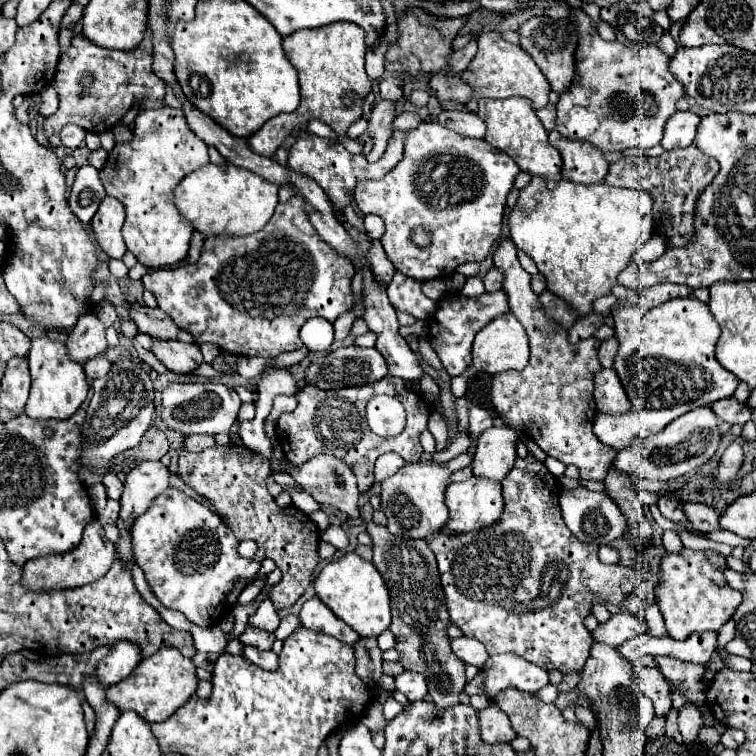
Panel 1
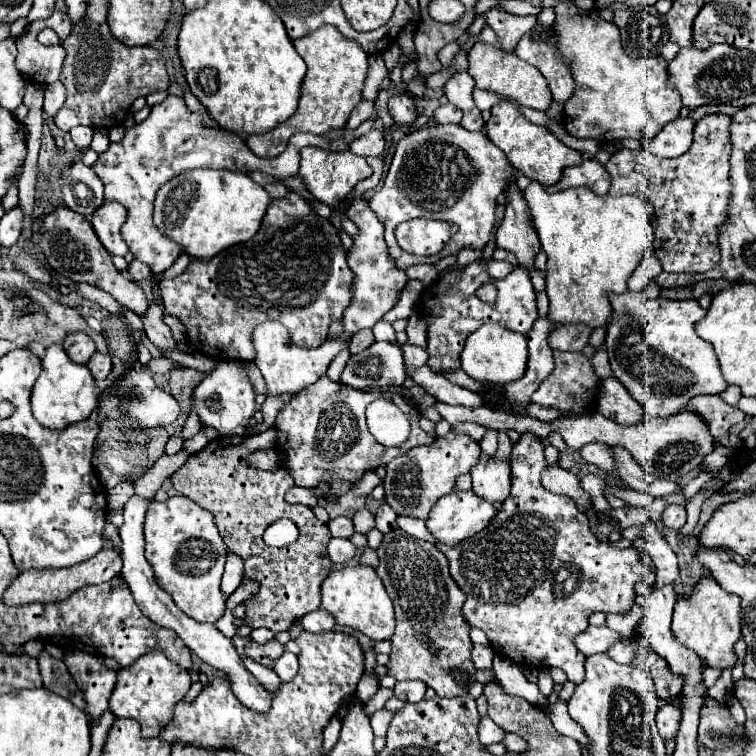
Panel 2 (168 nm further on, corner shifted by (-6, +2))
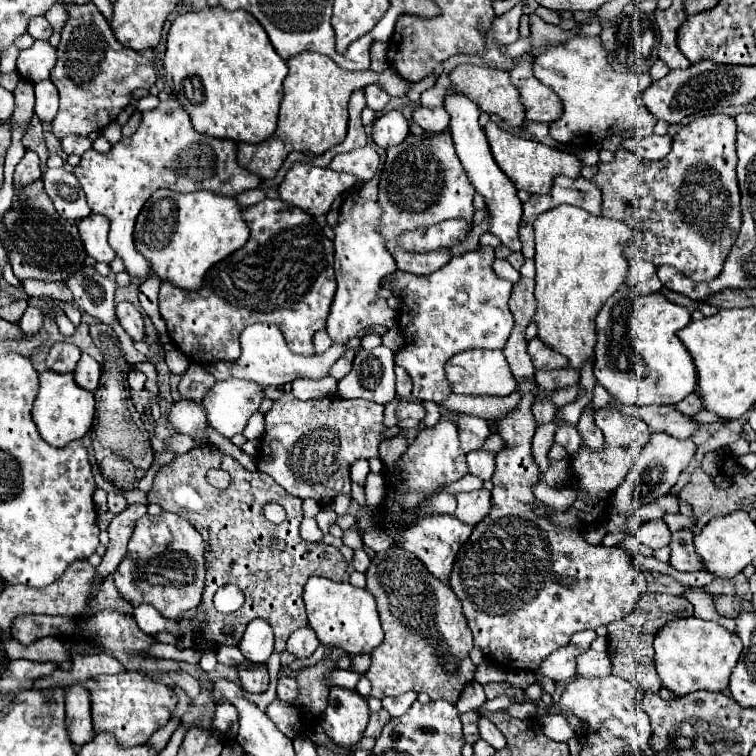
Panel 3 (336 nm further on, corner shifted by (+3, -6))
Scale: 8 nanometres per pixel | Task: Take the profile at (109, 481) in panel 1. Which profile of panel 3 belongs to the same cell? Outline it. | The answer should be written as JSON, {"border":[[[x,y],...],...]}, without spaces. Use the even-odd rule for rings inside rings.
{"border":[[[108,492],[108,510],[112,512],[112,514],[118,514],[118,512],[122,512],[124,508],[126,508],[126,498],[122,496],[122,494],[118,494],[118,492]]]}

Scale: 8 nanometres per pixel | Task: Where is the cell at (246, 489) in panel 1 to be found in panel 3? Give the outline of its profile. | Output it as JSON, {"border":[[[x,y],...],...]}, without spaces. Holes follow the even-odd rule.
{"border":[[[206,444],[190,450],[184,456],[176,456],[170,466],[162,466],[154,478],[154,486],[148,492],[148,502],[160,504],[162,510],[174,512],[180,518],[188,520],[206,542],[206,588],[202,596],[204,616],[194,616],[198,628],[194,630],[196,642],[212,640],[216,646],[236,646],[246,630],[246,626],[262,618],[266,620],[276,638],[276,650],[286,648],[288,636],[306,626],[306,608],[302,600],[304,584],[312,576],[324,576],[340,582],[348,568],[348,562],[342,558],[338,548],[322,542],[306,542],[300,536],[302,524],[302,500],[290,496],[280,484],[276,484],[264,472],[244,470],[232,456],[220,452],[216,446]],[[210,468],[226,470],[232,476],[232,484],[226,490],[214,488],[206,482],[206,472]],[[268,502],[278,502],[286,510],[286,520],[272,524],[264,518],[264,506]],[[276,536],[278,542],[270,544],[268,538]],[[234,584],[244,592],[244,604],[240,610],[230,614],[220,614],[214,608],[212,596],[220,586]],[[204,618],[206,622],[200,622]],[[224,628],[232,628],[230,634],[224,634]]]}

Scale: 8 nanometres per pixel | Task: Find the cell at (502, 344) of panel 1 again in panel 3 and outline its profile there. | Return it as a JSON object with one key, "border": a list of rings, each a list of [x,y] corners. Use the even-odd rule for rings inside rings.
{"border":[[[464,350],[456,354],[450,364],[446,364],[446,378],[456,394],[490,394],[490,396],[506,396],[516,390],[516,378],[508,366],[508,360],[502,350]]]}

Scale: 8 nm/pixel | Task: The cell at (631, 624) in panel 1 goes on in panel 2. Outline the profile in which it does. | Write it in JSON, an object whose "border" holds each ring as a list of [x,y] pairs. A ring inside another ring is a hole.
{"border":[[[589,626],[585,632],[575,636],[575,648],[587,658],[587,656],[593,656],[593,654],[607,652],[607,648],[611,644],[615,644],[617,640],[621,640],[621,636],[617,632],[613,632],[611,628]]]}

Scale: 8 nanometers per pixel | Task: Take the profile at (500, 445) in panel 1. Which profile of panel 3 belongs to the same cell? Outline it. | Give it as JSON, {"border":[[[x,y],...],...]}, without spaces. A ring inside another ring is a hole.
{"border":[[[484,488],[458,494],[456,516],[460,520],[466,520],[468,524],[478,524],[490,512],[490,508],[492,508],[492,496]]]}

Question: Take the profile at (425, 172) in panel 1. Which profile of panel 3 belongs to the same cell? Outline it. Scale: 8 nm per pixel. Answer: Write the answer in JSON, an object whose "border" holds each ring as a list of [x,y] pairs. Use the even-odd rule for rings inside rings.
{"border":[[[448,130],[424,140],[416,140],[414,136],[410,136],[402,144],[388,148],[388,158],[384,166],[386,168],[382,170],[378,192],[378,204],[382,208],[378,232],[386,240],[386,248],[396,260],[398,270],[428,276],[430,272],[436,272],[450,262],[450,250],[440,248],[428,254],[408,254],[396,244],[398,234],[452,218],[462,218],[470,222],[474,218],[474,188],[468,182],[468,176],[454,152],[452,136]]]}

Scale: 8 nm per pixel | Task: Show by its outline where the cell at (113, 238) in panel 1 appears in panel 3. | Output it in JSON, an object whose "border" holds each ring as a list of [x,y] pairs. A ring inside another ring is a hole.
{"border":[[[90,214],[88,218],[80,220],[78,224],[80,228],[80,236],[84,242],[84,248],[88,252],[88,256],[92,256],[96,262],[104,262],[110,264],[116,254],[108,244],[108,228],[110,222],[106,220],[106,216],[98,216],[98,214]]]}

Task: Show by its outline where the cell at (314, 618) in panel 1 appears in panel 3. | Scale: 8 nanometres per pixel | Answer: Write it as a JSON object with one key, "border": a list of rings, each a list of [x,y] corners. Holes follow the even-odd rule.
{"border":[[[304,626],[304,628],[298,628],[290,638],[288,638],[288,644],[286,644],[286,650],[292,652],[296,658],[308,658],[314,654],[314,650],[318,648],[318,638],[316,634],[312,632],[312,628]]]}

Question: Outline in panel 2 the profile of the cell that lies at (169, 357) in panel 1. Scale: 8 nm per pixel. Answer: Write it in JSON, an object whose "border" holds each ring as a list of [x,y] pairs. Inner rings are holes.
{"border":[[[151,304],[147,314],[141,316],[145,336],[157,346],[167,350],[177,350],[177,344],[169,332],[169,326],[163,322],[163,308],[159,304]]]}

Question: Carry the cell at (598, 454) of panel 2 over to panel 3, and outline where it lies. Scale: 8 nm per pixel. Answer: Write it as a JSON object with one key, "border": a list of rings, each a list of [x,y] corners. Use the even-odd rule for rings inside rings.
{"border":[[[560,424],[556,430],[556,444],[560,444],[562,448],[566,448],[568,456],[574,460],[582,448],[582,436],[574,426],[568,424]]]}

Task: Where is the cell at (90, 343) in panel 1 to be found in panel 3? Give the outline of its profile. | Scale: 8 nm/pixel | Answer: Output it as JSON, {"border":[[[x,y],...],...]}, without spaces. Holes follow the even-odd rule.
{"border":[[[54,342],[50,348],[50,354],[46,358],[46,368],[54,372],[74,372],[78,360],[80,360],[80,348],[70,342]]]}

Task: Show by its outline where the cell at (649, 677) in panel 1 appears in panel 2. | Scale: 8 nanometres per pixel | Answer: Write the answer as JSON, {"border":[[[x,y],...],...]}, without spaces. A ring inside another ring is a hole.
{"border":[[[661,704],[659,712],[657,712],[657,728],[663,740],[675,740],[675,732],[679,730],[679,720],[681,720],[681,712],[679,708],[671,706],[671,704]]]}

